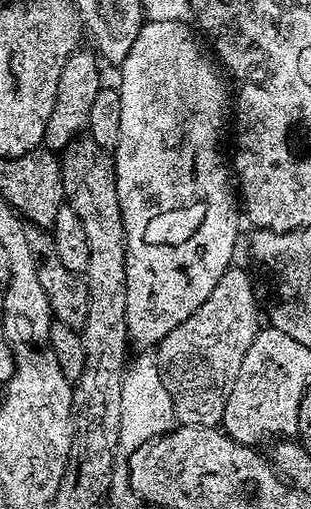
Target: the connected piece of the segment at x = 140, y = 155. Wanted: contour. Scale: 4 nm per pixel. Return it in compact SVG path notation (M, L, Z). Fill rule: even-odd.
M183 21L143 22L136 41L132 41L132 49L128 49L128 57L120 64L120 71L122 71L120 137L118 144L112 149L112 154L116 169L116 193L120 197L120 213L124 217L126 230L126 328L131 340L135 344L138 342L142 346L139 348L142 349L150 349L161 343L164 336L172 333L172 329L176 329L176 325L192 317L192 313L196 313L196 309L204 305L212 289L216 289L216 285L221 281L222 274L232 266L233 259L230 258L233 257L234 246L238 243L240 211L239 208L238 211L234 208L236 191L232 186L232 167L227 156L226 159L222 156L222 126L226 123L226 83L222 80L223 72L219 64L211 58L205 46L202 48L198 44L199 36L197 34L194 36L186 26Z

